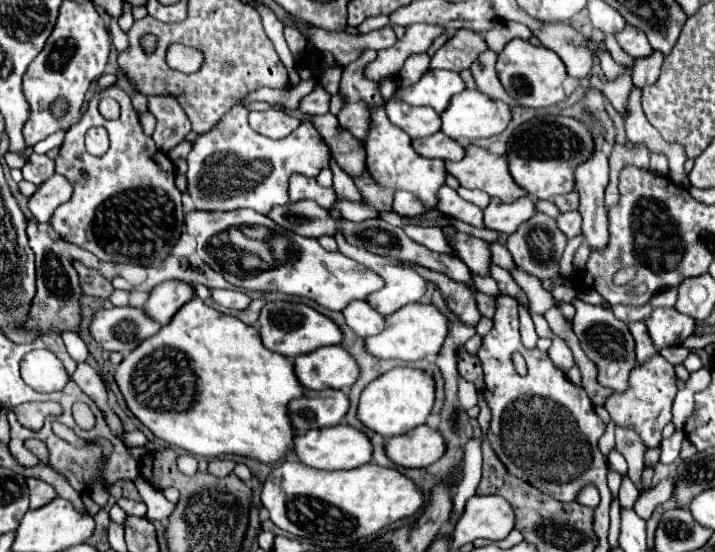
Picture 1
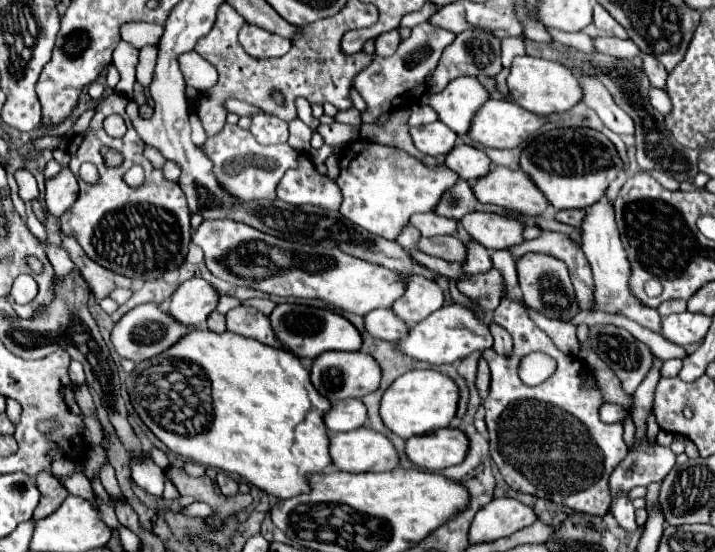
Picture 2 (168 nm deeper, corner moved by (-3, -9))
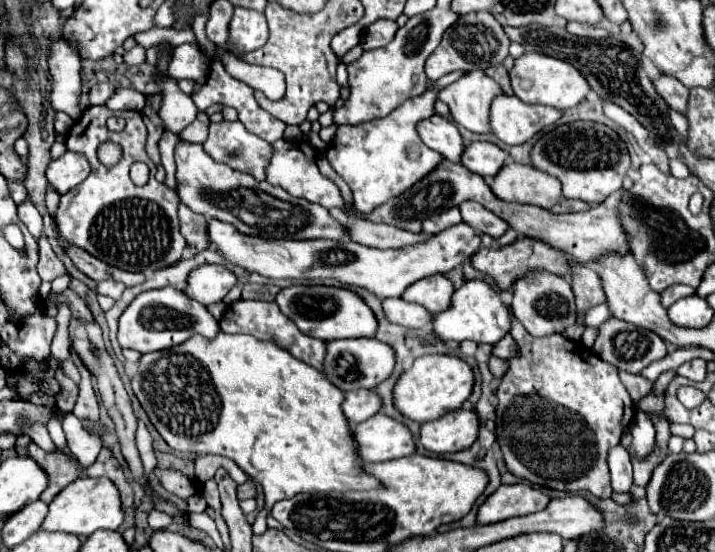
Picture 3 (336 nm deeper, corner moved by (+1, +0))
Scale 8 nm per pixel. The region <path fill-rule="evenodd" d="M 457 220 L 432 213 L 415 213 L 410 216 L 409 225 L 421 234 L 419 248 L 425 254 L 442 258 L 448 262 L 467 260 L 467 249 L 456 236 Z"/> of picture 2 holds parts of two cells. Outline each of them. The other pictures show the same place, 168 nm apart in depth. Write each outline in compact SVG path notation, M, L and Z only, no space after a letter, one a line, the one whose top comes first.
M435 212L415 213L409 219L409 225L414 226L414 229L418 229L421 237L456 235L458 222L451 218L439 216Z
M454 235L420 237L419 248L425 254L448 262L464 263L467 260L466 245Z

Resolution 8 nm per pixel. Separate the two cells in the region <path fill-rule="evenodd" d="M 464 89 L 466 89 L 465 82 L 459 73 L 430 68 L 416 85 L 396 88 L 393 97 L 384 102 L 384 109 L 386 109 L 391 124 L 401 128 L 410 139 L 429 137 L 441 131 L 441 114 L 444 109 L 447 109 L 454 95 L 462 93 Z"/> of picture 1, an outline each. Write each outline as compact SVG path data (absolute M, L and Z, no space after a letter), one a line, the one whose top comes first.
M430 68L416 85L396 88L393 97L409 105L432 107L441 116L454 95L462 93L464 89L465 82L459 73Z
M392 97L384 102L391 124L401 128L410 139L429 137L441 131L442 120L429 106L413 106Z

